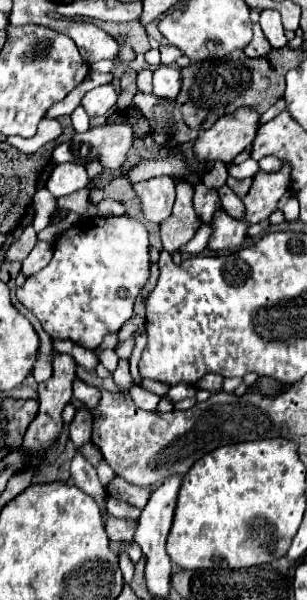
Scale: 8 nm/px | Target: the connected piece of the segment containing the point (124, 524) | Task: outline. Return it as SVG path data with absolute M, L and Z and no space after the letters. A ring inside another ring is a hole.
M105 519L105 529L113 543L133 543L136 526L137 522L131 519Z

